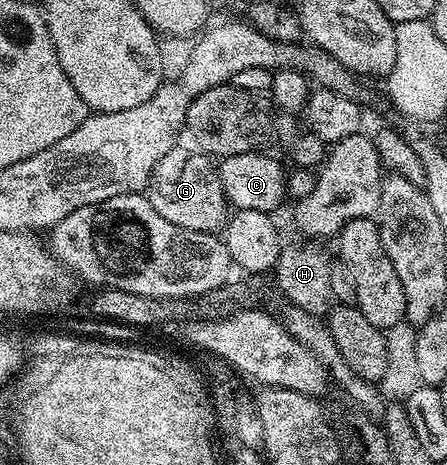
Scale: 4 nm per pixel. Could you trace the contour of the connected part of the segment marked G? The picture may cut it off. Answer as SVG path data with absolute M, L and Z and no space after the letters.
M188 148L172 149L163 155L163 159L159 159L149 180L147 196L151 207L155 207L155 211L159 211L159 215L163 215L163 219L168 219L170 223L191 231L213 233L227 221L227 202L218 166L206 154L196 148Z

